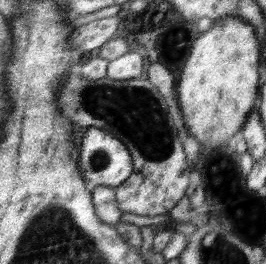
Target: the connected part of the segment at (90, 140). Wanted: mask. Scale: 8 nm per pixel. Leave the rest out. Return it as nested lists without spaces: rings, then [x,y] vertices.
[[[87,127],[78,158],[90,192],[101,185],[116,188],[133,171],[132,155],[124,143],[96,127]]]

